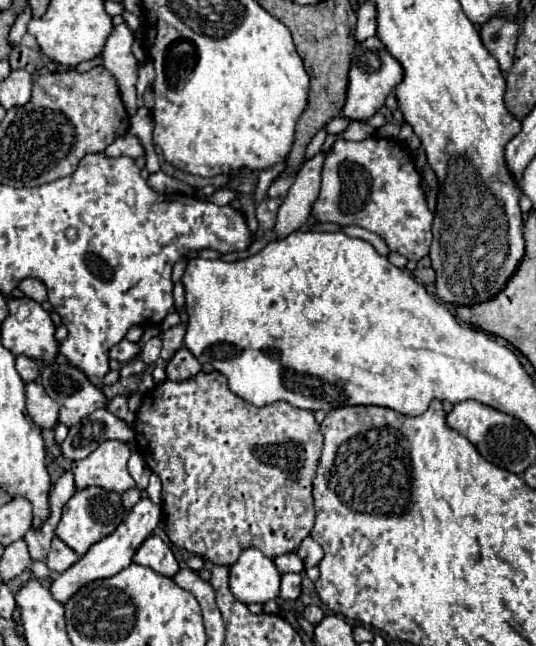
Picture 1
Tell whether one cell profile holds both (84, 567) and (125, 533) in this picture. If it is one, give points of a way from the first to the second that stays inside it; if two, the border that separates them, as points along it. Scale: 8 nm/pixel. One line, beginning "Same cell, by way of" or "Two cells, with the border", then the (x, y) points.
Same cell, by way of (91, 569), (108, 567)

